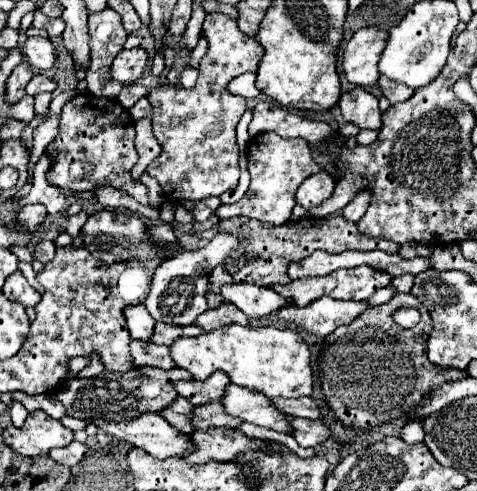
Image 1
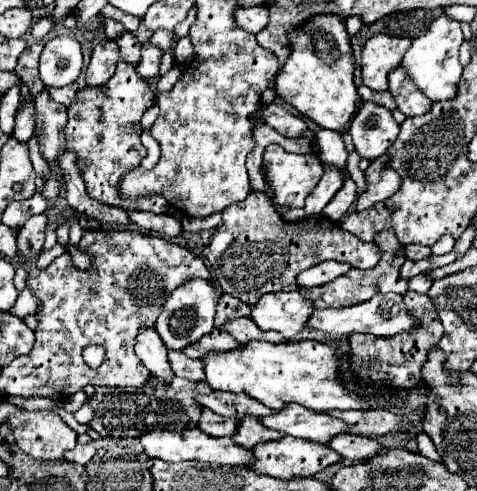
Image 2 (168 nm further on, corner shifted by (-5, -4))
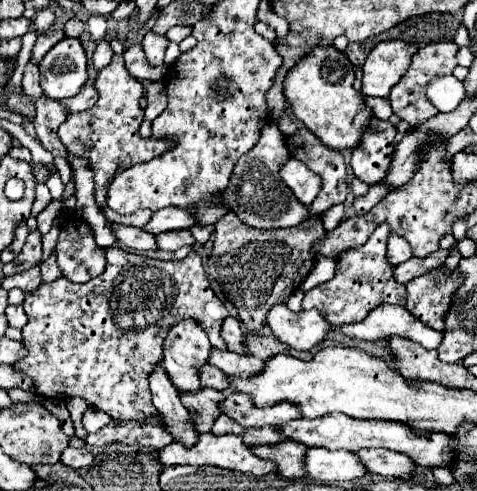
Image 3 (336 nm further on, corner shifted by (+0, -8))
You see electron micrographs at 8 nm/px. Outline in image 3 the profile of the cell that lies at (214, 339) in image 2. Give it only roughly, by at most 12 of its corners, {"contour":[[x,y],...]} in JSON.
{"contour":[[211,350],[209,364],[229,376],[263,372],[263,360],[251,354]]}

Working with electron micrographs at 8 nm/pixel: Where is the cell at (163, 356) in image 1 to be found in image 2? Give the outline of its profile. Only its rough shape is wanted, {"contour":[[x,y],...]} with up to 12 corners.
{"contour":[[168,352],[176,376],[204,380],[200,360]]}

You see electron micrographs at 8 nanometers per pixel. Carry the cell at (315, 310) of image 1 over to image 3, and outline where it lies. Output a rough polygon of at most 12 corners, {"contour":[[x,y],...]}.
{"contour":[[377,306],[363,322],[335,330],[361,340],[403,336],[435,350],[443,332],[407,308]]}

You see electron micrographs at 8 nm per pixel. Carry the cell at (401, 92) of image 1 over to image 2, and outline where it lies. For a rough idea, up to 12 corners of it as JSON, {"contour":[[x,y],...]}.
{"contour":[[404,68],[390,76],[388,90],[406,116],[430,110],[428,100]]}

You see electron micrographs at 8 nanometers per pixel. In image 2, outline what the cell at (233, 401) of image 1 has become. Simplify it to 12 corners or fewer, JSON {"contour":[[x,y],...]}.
{"contour":[[284,404],[260,424],[284,434],[326,444],[348,432],[324,412]]}

